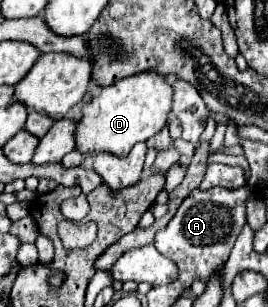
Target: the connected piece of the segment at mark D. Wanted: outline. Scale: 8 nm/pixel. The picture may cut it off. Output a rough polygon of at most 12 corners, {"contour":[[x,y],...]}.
{"contour":[[156,71],[102,87],[74,131],[80,153],[124,157],[168,121]]}

